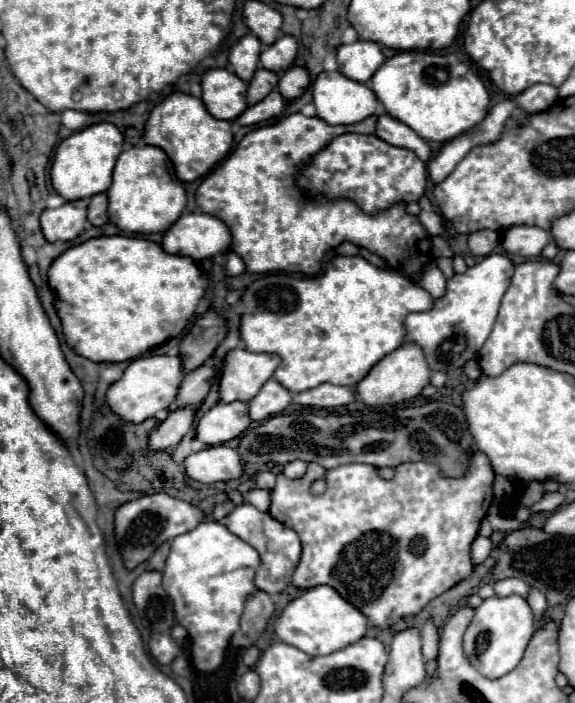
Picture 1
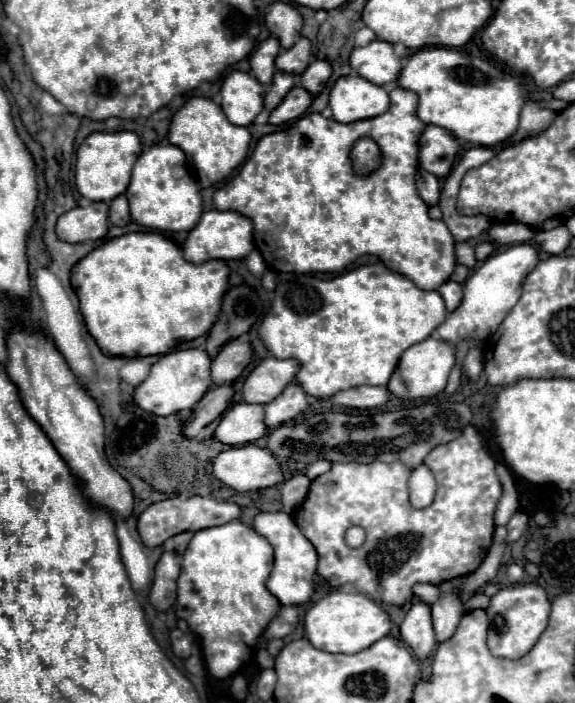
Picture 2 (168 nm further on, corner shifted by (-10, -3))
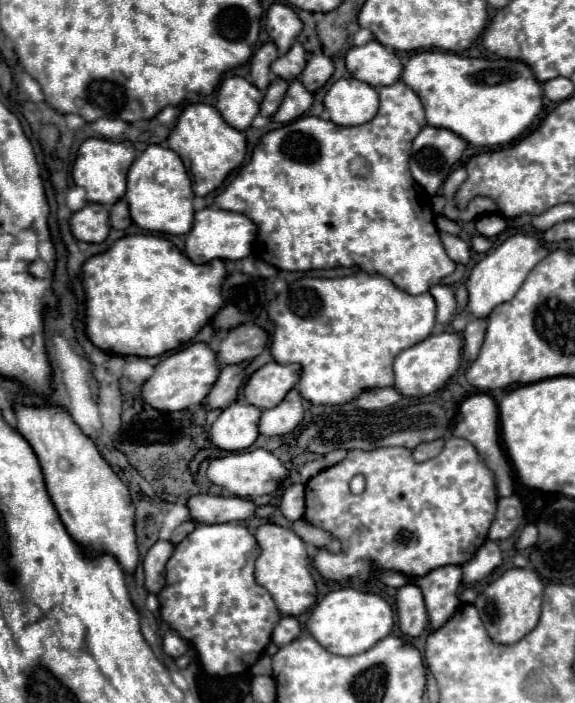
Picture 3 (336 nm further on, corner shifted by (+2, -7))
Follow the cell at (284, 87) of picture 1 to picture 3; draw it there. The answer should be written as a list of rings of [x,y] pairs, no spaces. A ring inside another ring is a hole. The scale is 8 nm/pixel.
[[[317,54],[317,56],[311,56],[307,60],[307,66],[301,72],[299,80],[309,92],[315,92],[331,78],[331,74],[333,74],[331,58],[327,58],[325,54]]]

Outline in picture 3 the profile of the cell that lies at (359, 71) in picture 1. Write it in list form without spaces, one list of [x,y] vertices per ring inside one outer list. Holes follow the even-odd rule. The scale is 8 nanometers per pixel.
[[[377,40],[351,48],[345,56],[345,64],[353,78],[367,82],[373,88],[395,84],[403,70],[395,52],[381,46]]]

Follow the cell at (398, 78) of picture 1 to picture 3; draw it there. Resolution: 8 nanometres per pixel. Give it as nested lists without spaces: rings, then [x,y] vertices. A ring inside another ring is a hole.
[[[427,50],[413,54],[407,64],[403,66],[401,82],[407,84],[423,102],[425,118],[429,126],[435,128],[447,128],[461,136],[471,146],[507,146],[513,140],[517,140],[537,118],[541,112],[541,86],[535,80],[531,68],[517,60],[487,60],[487,58],[463,58],[453,52],[439,52],[439,50]]]

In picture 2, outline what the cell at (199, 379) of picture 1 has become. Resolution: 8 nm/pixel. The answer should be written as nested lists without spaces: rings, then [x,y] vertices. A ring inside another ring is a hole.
[[[245,338],[231,340],[223,346],[223,350],[213,358],[211,378],[213,386],[229,384],[241,376],[241,372],[255,360],[255,352]]]

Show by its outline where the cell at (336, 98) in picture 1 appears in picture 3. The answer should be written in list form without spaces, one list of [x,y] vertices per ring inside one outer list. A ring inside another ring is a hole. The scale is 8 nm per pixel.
[[[355,78],[337,80],[323,98],[331,122],[339,126],[359,126],[369,122],[379,110],[375,88]]]

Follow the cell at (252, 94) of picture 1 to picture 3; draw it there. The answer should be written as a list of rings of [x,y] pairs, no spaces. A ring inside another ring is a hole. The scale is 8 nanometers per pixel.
[[[273,78],[273,82],[269,84],[269,88],[267,88],[267,92],[265,92],[261,110],[259,110],[261,116],[271,118],[271,116],[277,112],[279,104],[281,104],[285,92],[287,92],[287,86],[289,86],[289,84],[287,84],[283,78]]]

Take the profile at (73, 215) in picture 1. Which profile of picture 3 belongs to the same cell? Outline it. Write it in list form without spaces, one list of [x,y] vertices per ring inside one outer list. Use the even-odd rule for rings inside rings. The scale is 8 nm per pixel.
[[[87,204],[69,218],[71,234],[81,242],[103,242],[109,234],[109,212],[103,204]]]

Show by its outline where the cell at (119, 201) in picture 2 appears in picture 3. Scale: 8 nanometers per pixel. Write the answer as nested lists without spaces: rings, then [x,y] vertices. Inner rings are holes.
[[[125,200],[115,202],[109,208],[109,212],[111,212],[111,228],[125,230],[131,224],[131,216],[129,216],[129,208],[127,208],[127,202]]]

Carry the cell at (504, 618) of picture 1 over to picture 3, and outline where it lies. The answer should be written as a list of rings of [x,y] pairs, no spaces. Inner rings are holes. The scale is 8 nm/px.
[[[513,568],[495,578],[475,600],[475,608],[495,644],[517,644],[539,622],[543,598],[543,582],[531,568]]]

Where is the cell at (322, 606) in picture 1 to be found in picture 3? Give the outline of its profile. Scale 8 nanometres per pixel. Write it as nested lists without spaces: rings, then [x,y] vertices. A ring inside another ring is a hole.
[[[343,588],[329,592],[321,602],[315,604],[307,618],[307,634],[313,636],[325,650],[337,656],[355,656],[373,648],[379,640],[389,636],[393,628],[393,610],[377,594]]]

